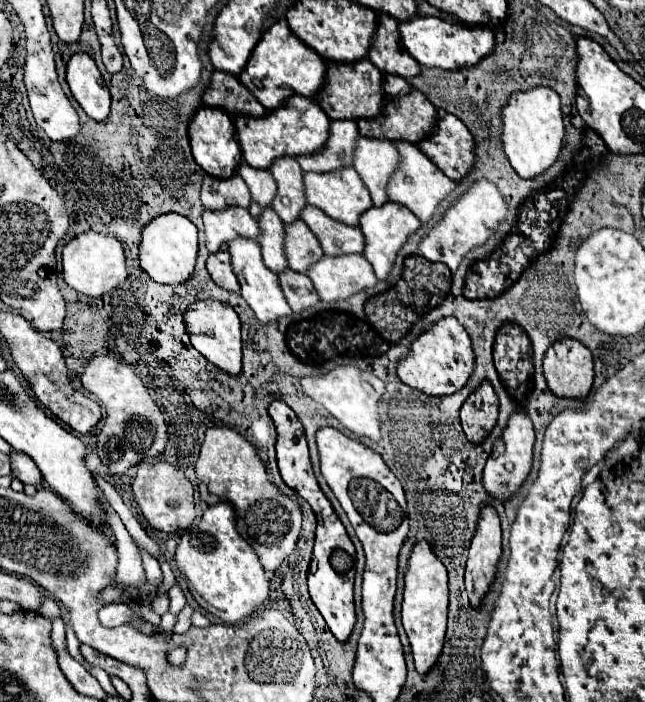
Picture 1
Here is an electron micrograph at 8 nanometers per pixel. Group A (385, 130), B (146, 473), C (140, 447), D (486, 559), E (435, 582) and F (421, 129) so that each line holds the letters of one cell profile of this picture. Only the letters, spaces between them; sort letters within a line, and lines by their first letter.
A F
B
C
D
E

